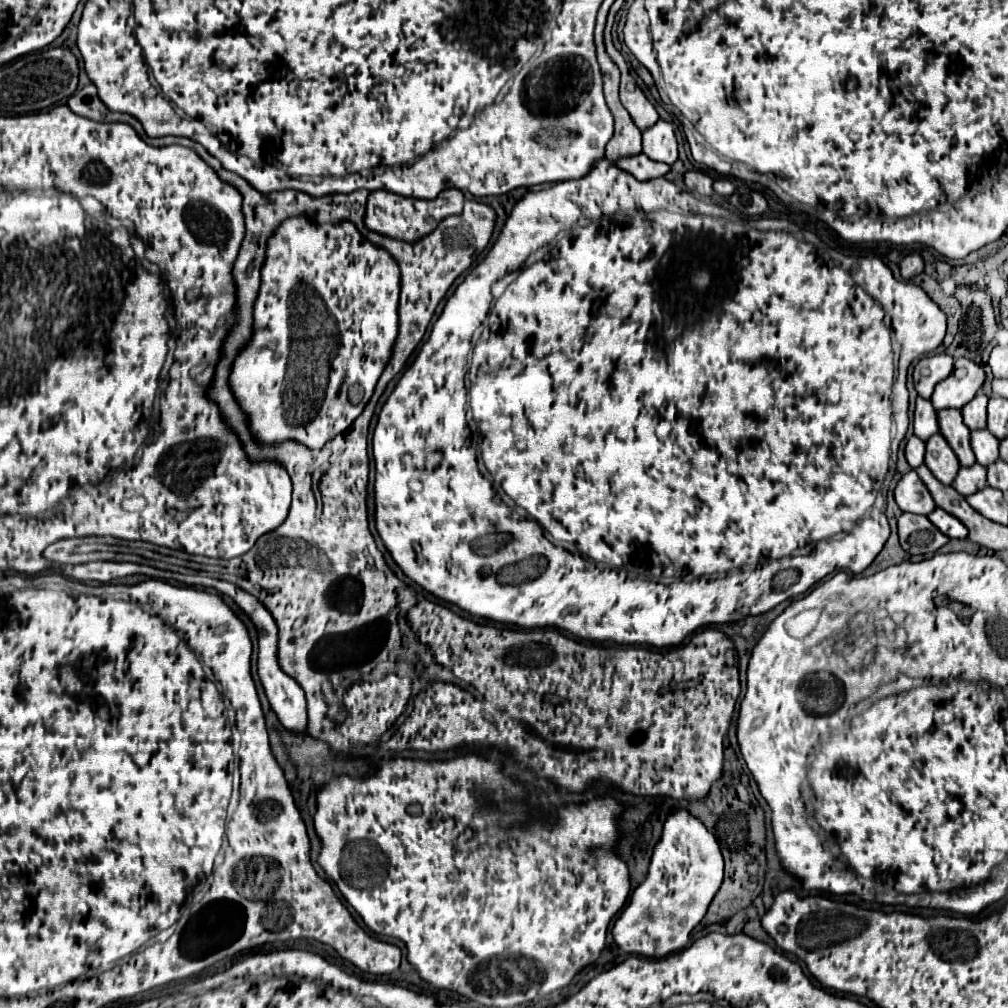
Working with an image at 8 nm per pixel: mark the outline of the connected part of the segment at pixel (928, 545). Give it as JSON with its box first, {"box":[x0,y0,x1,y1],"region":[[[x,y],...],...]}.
{"box":[898,512,948,554],"region":[[[904,512],[900,516],[898,534],[900,534],[900,546],[908,554],[936,552],[948,542],[948,538],[942,532],[938,532],[938,528],[926,516],[910,512]]]}

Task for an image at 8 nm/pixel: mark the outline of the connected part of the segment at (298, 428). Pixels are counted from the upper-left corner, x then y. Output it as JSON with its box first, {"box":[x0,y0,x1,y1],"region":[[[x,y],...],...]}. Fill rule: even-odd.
{"box":[228,214,400,450],"region":[[[304,214],[304,216],[292,216],[288,220],[282,220],[278,224],[278,228],[274,230],[274,234],[268,238],[266,258],[264,258],[260,276],[262,276],[262,282],[260,282],[260,290],[258,290],[254,310],[252,310],[252,316],[254,316],[252,336],[242,346],[242,350],[238,352],[238,356],[232,364],[232,372],[230,372],[230,378],[228,378],[230,390],[232,390],[240,410],[246,416],[252,440],[256,444],[274,446],[274,444],[280,444],[280,442],[286,442],[286,440],[296,440],[296,442],[300,442],[302,446],[306,446],[310,450],[322,450],[332,438],[344,434],[354,424],[354,420],[362,414],[364,406],[372,398],[372,392],[376,388],[378,378],[382,376],[384,368],[388,366],[388,362],[392,358],[394,342],[396,342],[396,336],[398,336],[400,268],[394,262],[394,258],[390,256],[390,252],[386,252],[384,248],[364,240],[362,234],[358,232],[356,224],[352,224],[350,220],[344,220],[340,224],[316,224]],[[350,390],[356,390],[358,402],[356,402],[356,398],[350,396]]]}

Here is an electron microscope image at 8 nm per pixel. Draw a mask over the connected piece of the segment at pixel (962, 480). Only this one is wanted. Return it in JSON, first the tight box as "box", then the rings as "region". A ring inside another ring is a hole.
{"box":[952,464,986,496],"region":[[[974,464],[970,468],[960,468],[952,486],[962,496],[970,496],[970,494],[986,488],[986,468],[980,466],[980,464]]]}

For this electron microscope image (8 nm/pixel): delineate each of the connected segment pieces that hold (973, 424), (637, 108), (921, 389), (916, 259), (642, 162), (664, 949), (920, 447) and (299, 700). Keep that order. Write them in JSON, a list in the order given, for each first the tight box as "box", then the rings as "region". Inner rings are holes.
[{"box":[962,394,988,430],"region":[[[978,394],[974,400],[970,400],[970,404],[962,408],[964,424],[970,430],[986,428],[986,404],[988,404],[988,398],[984,394]]]},{"box":[608,48,660,132],"region":[[[608,48],[608,54],[610,58],[618,64],[620,72],[622,72],[622,84],[620,84],[620,100],[624,104],[624,108],[630,112],[634,124],[644,132],[648,128],[652,128],[660,116],[656,112],[656,108],[648,102],[648,98],[644,96],[644,92],[638,88],[636,84],[636,78],[630,74],[622,54],[618,54],[614,48]]]},{"box":[914,354,954,400],"region":[[[934,354],[922,358],[914,368],[916,392],[928,400],[934,392],[934,386],[944,378],[948,378],[952,370],[954,370],[954,360],[948,354]]]},{"box":[900,254,924,280],"region":[[[908,254],[902,258],[900,262],[900,274],[904,280],[910,280],[914,278],[916,274],[920,274],[924,270],[924,262],[922,262],[922,256],[920,254]]]},{"box":[616,154,670,180],"region":[[[646,154],[632,156],[626,160],[618,160],[616,164],[618,164],[618,168],[630,172],[636,180],[652,180],[658,176],[666,176],[670,172],[670,166],[666,166],[662,162],[654,162]]]},{"box":[612,810,724,958],"region":[[[688,810],[672,812],[664,822],[658,852],[652,856],[646,880],[634,890],[630,904],[612,928],[616,944],[628,954],[648,958],[662,958],[682,950],[694,926],[704,918],[722,878],[724,860],[714,835]],[[702,852],[704,856],[700,856]]]},{"box":[906,436,926,468],"region":[[[912,436],[908,440],[908,444],[906,444],[906,460],[908,460],[908,464],[912,468],[922,466],[924,464],[924,454],[926,454],[926,444],[920,438]]]},{"box":[232,585,306,732],"region":[[[233,585],[232,598],[234,598],[234,602],[252,618],[252,622],[258,628],[258,676],[260,676],[264,692],[272,704],[272,710],[278,714],[284,728],[296,730],[296,732],[306,730],[306,698],[304,698],[304,692],[298,686],[298,682],[292,676],[288,676],[278,664],[278,626],[276,626],[276,620],[264,608],[264,604],[260,604],[254,596],[237,596],[237,589]]]}]

